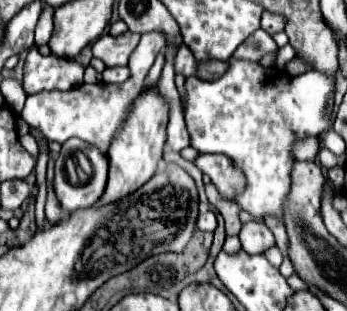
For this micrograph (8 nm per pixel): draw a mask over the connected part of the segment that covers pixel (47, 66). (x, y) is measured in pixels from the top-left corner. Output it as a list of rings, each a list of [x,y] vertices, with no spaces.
[[[36,47],[30,49],[24,69],[28,69],[24,71],[24,79],[30,79],[30,93],[38,93],[44,89],[68,91],[76,85],[82,85],[84,75],[84,69],[76,61],[56,59],[54,55],[44,57]]]

